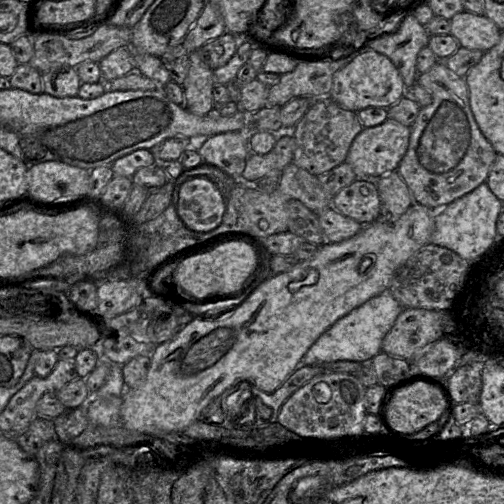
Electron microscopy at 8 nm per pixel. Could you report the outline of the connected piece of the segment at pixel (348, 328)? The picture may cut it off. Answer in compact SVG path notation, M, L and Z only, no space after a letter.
M383 291L332 324L305 353L303 365L327 364L335 361L370 362L382 351L382 341L392 328L403 307L389 291Z

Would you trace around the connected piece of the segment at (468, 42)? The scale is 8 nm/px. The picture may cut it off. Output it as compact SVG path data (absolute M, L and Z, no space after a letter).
M463 10L450 20L451 35L460 47L483 52L495 46L501 36L498 26L485 15L477 15Z

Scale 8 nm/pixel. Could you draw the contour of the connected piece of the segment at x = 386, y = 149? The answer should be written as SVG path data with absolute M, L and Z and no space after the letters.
M388 118L380 125L362 129L353 140L345 162L352 167L358 179L377 179L397 170L408 149L409 139L410 127Z

